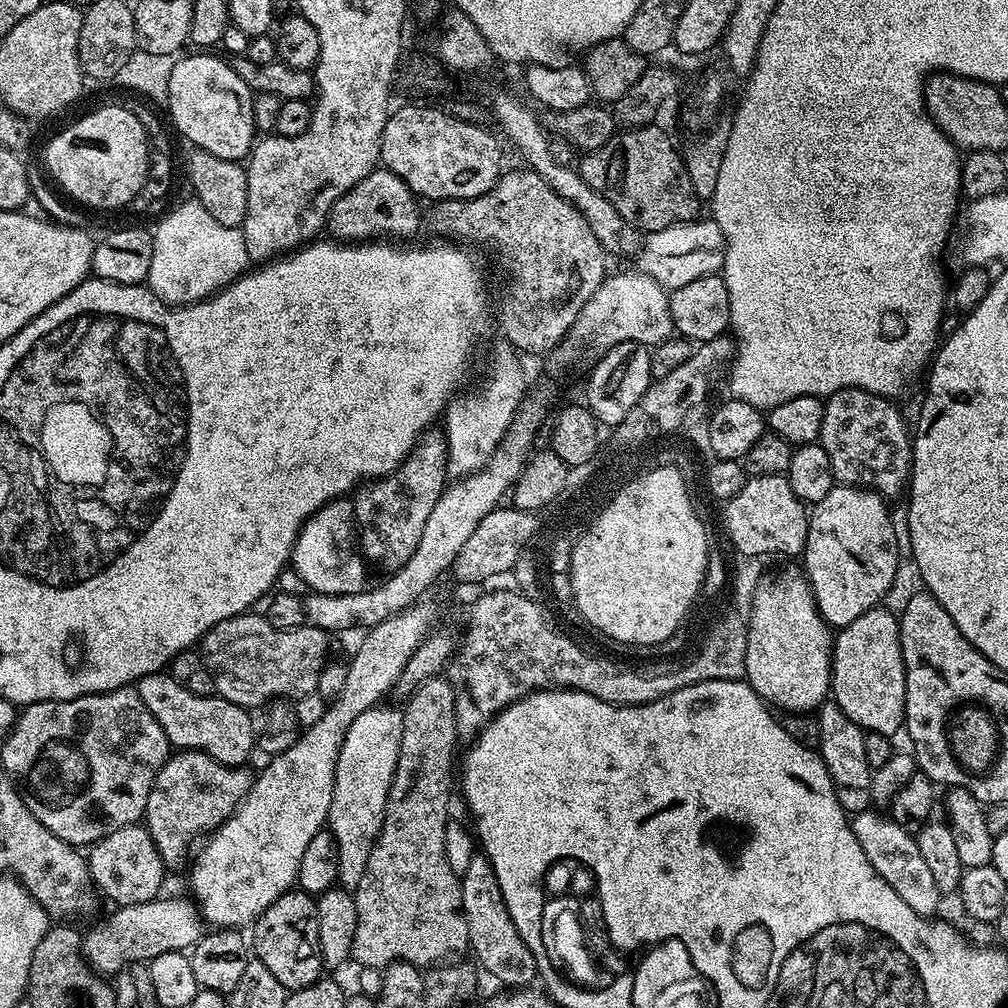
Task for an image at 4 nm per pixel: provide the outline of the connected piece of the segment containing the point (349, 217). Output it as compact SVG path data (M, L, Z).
M377 166L362 182L358 182L342 198L334 202L329 210L326 228L340 242L384 242L408 238L415 234L422 224L422 212L418 197L390 169Z

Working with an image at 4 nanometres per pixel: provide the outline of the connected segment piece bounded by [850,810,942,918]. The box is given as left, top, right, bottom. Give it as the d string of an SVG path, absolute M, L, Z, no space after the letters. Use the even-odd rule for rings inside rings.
M865 810L855 813L850 823L854 838L858 838L858 846L862 846L862 854L874 866L874 870L919 916L932 918L940 908L942 893L938 890L938 882L934 882L934 874L930 874L930 866L926 866L922 858L922 850L918 850L916 838L902 826L898 826L887 815L879 816L876 810Z

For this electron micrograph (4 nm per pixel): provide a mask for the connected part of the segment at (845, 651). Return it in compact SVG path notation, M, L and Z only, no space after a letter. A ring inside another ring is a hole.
M884 606L870 609L866 614L854 618L850 626L835 633L832 645L832 687L831 699L865 732L877 732L890 737L904 728L904 707L906 706L906 674L900 645L900 621L897 613L887 612Z

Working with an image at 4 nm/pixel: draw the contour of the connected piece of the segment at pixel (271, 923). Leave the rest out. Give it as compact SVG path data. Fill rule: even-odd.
M299 890L283 892L263 914L254 921L250 944L255 959L260 960L289 990L305 988L321 979L322 961L318 942L318 910L316 900Z

